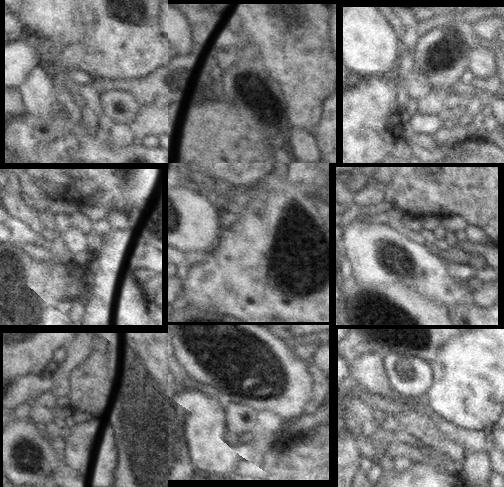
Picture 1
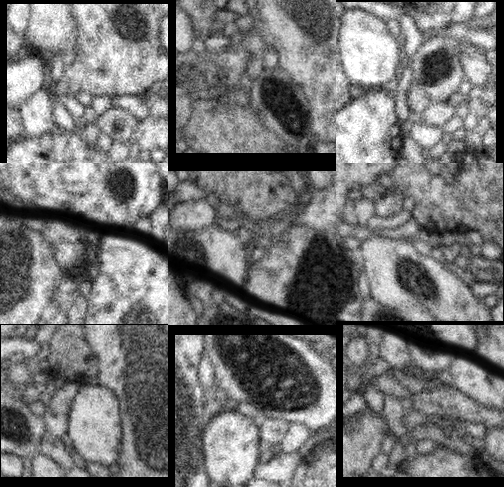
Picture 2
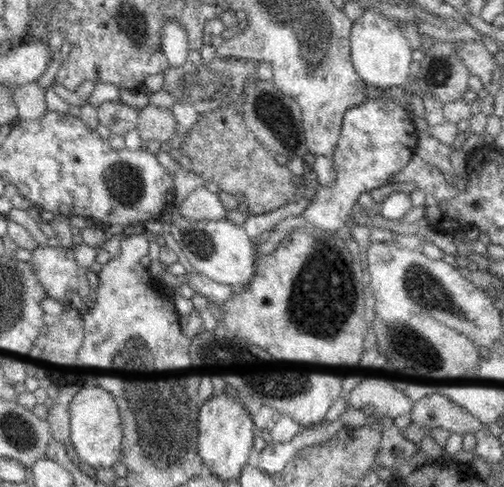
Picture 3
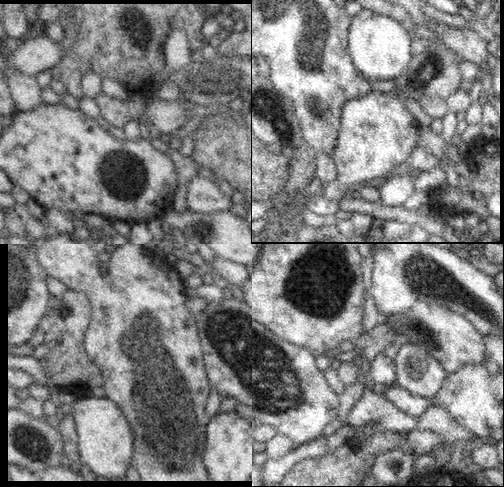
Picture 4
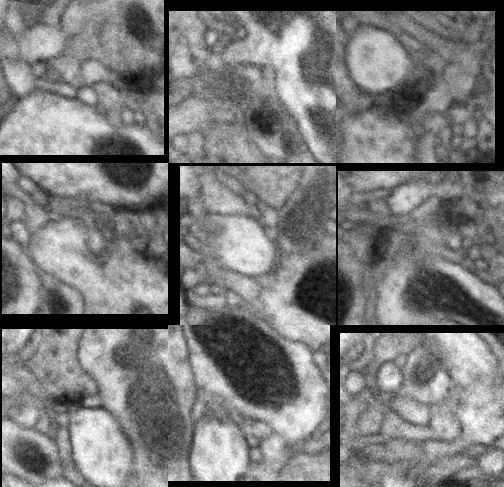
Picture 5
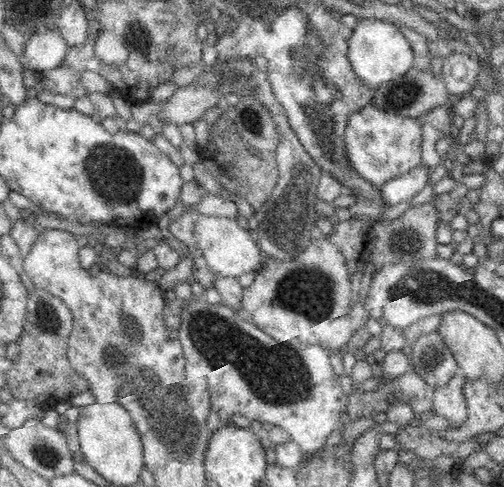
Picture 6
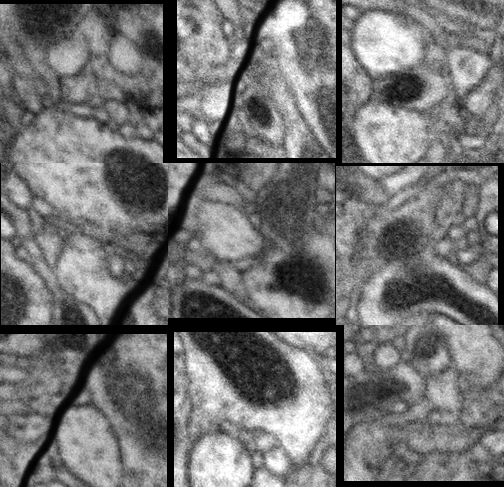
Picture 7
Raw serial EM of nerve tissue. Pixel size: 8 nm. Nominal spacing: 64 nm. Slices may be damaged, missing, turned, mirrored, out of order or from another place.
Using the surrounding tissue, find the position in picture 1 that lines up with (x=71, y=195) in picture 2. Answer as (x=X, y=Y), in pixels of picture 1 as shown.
(x=70, y=179)

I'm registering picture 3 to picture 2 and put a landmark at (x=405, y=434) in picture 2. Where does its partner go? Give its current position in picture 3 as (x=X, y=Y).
(x=395, y=445)

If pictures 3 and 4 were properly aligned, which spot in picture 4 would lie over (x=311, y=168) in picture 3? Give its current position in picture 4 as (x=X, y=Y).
(x=307, y=157)

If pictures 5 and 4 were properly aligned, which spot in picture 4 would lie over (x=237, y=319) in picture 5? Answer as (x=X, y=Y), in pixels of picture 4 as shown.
(x=233, y=310)

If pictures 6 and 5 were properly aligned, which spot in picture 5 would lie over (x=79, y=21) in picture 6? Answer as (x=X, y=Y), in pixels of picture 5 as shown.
(x=83, y=10)

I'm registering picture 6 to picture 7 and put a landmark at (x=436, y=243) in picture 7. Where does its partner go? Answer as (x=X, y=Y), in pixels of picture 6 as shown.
(x=442, y=248)

